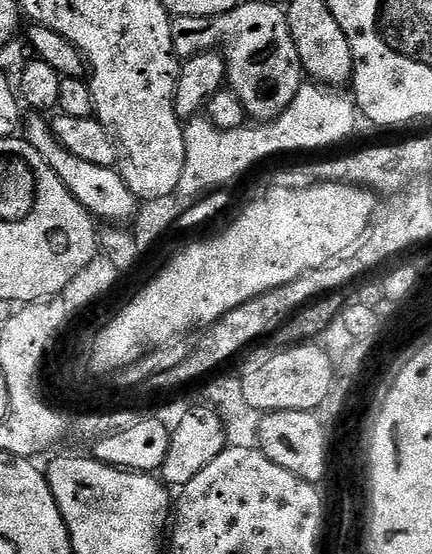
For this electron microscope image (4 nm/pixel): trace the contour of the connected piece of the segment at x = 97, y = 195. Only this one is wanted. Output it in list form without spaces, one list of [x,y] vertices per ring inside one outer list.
[[[35,113],[31,114],[30,118],[28,118],[27,121],[25,118],[25,121],[23,122],[22,135],[32,149],[36,151],[46,163],[48,163],[52,171],[56,171],[56,175],[60,177],[60,181],[68,188],[69,193],[80,202],[83,208],[90,213],[91,217],[97,220],[101,221],[102,219],[108,221],[110,223],[107,224],[110,225],[124,225],[131,222],[136,216],[138,200],[132,195],[130,190],[128,190],[127,184],[124,183],[123,177],[120,176],[118,171],[113,166],[108,168],[99,167],[94,163],[87,163],[84,159],[79,159],[76,155],[72,155],[67,148],[64,148],[64,146],[55,139],[53,126],[48,121],[45,121],[46,119],[43,116]]]

